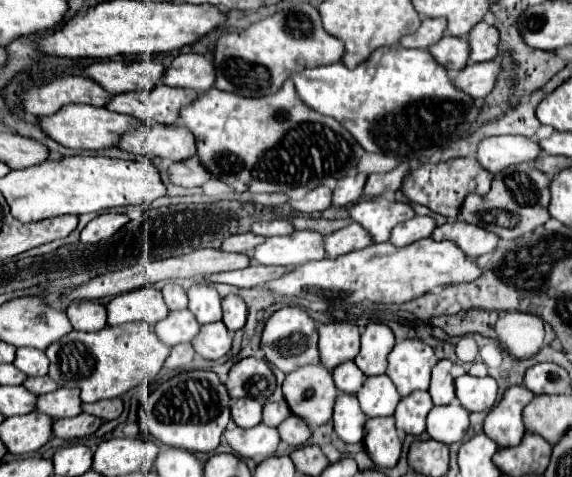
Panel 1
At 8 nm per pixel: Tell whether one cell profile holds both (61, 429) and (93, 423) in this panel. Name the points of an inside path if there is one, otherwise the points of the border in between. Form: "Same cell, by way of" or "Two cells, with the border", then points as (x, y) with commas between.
Same cell, by way of (72, 432), (93, 427)

